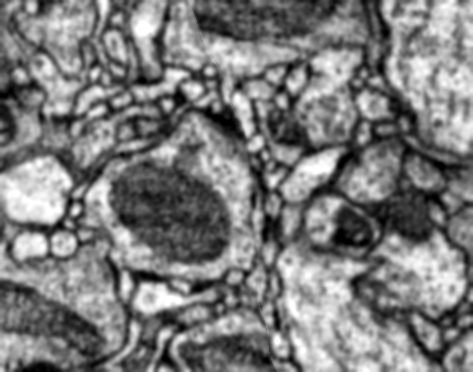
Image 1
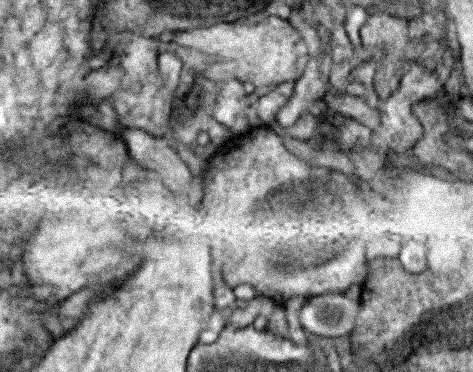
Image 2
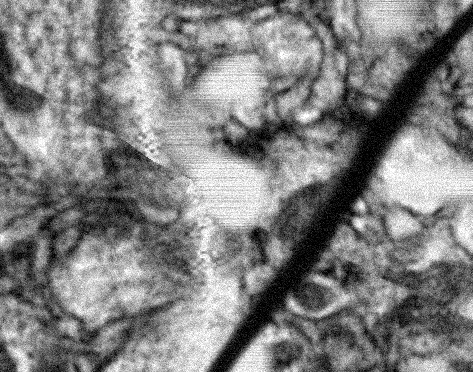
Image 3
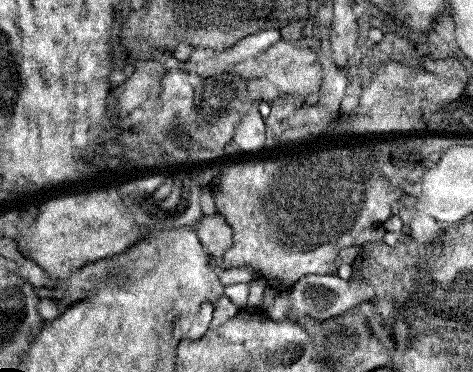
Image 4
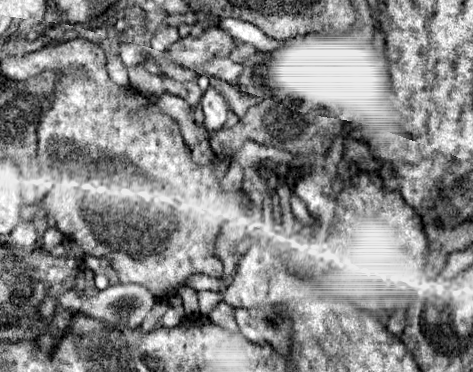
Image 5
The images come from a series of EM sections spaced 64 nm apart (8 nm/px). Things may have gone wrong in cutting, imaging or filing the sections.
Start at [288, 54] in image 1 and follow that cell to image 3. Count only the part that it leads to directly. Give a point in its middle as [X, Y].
[288, 45]

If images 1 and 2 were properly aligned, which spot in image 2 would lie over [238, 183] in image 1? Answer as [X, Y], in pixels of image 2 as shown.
[218, 204]

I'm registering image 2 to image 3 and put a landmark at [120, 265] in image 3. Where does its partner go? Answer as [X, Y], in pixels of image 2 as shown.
[96, 227]

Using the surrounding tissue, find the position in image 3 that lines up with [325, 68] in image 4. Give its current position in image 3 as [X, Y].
[325, 42]

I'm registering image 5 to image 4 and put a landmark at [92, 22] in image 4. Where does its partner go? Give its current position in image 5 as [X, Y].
[406, 11]

